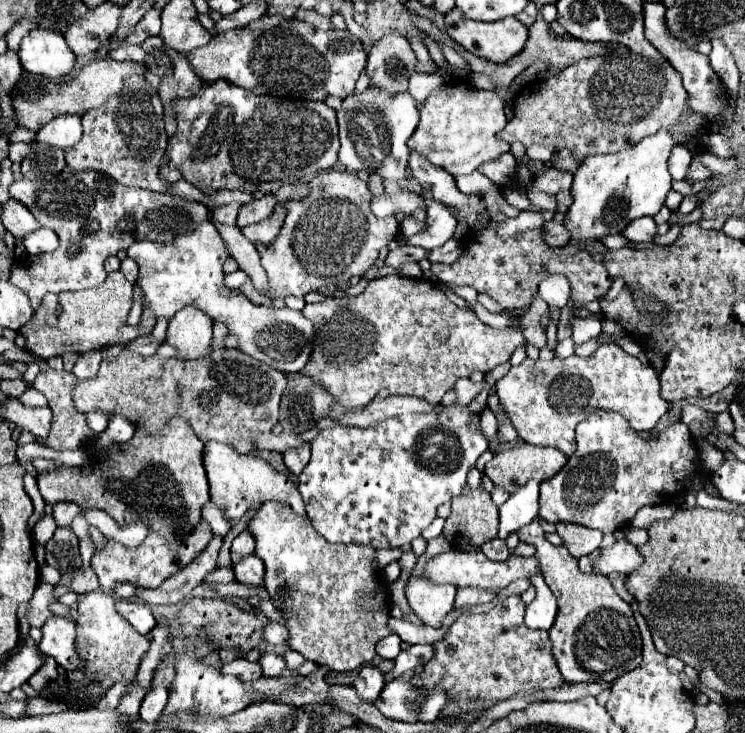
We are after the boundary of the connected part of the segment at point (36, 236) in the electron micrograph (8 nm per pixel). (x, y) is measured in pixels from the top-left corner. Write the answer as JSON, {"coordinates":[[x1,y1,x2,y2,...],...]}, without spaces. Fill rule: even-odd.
{"coordinates":[[39,228,23,238,25,248,29,254,43,254,43,252,53,252,59,246,57,234,49,228]]}

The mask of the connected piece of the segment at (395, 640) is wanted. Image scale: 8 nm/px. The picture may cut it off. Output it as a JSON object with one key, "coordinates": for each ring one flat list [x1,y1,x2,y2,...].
{"coordinates":[[389,634,381,638,377,643,377,654,387,660,395,660,397,654,401,652,401,638,397,634]]}

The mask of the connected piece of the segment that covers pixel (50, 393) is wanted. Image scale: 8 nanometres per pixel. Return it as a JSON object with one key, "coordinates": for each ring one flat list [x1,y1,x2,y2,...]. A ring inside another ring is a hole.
{"coordinates":[[47,370,47,372,39,372,39,376,35,378,33,386,43,392,47,396,47,402,53,410,53,428,49,432,49,436,43,440,45,446,51,446,55,450,75,450,75,448,81,448,81,440,87,440,87,448,93,450,93,440,95,440,95,434,93,430,87,426,87,420,85,420,85,414,77,412,75,410,75,404,73,404,73,398,71,398,71,392,77,384,77,378,73,372,57,372,57,370]]}

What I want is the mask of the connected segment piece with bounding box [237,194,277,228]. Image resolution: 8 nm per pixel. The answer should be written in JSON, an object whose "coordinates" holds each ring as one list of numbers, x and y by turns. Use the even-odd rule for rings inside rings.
{"coordinates":[[263,196,259,200,251,200,247,204,243,204,239,208,239,218,237,218,237,226,243,228,243,226,249,226,249,224,255,224,259,220,265,220,271,216,273,208,275,208,275,202,273,196]]}

